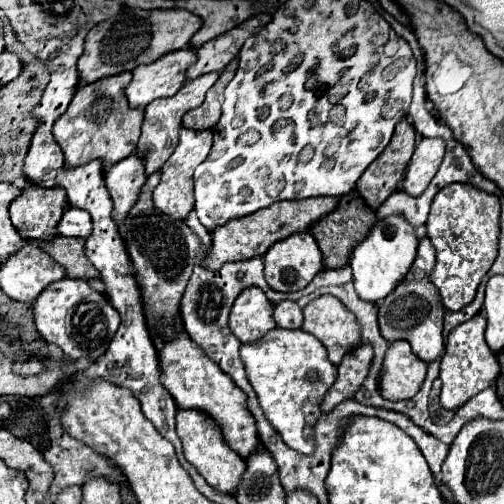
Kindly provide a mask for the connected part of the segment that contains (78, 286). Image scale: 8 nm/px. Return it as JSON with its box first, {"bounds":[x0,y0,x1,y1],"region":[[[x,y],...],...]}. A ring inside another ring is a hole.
{"bounds":[33,278,119,362],"region":[[[63,278],[61,282],[49,284],[33,304],[33,314],[39,334],[47,342],[57,344],[73,360],[89,358],[95,362],[105,354],[113,334],[119,328],[119,312],[109,304],[109,300],[89,288],[85,280],[73,278]]]}

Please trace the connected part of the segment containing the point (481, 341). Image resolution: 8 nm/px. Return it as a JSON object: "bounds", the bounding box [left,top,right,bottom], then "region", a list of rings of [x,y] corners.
{"bounds":[439,314,499,410],"region":[[[475,314],[471,320],[453,328],[447,336],[445,354],[441,358],[441,374],[439,374],[443,382],[441,406],[447,410],[457,410],[469,398],[489,388],[499,374],[499,362],[485,342],[485,324],[487,324],[485,318],[481,314]]]}

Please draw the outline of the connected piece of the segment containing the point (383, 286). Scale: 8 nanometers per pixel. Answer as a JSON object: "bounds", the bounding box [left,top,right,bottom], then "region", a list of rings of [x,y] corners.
{"bounds":[349,216,419,304],"region":[[[391,216],[385,220],[377,220],[377,224],[373,226],[373,232],[353,250],[351,262],[349,262],[353,268],[353,284],[359,298],[375,304],[375,302],[381,302],[385,296],[389,296],[409,272],[415,260],[417,242],[419,242],[417,232],[403,218]]]}

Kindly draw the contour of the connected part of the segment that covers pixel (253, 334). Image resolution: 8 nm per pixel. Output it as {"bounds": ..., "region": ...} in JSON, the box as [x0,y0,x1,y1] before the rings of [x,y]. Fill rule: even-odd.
{"bounds":[229,286,275,342],"region":[[[257,286],[245,288],[233,302],[229,314],[229,330],[241,342],[259,340],[265,332],[275,328],[273,304],[267,300],[265,292]]]}

